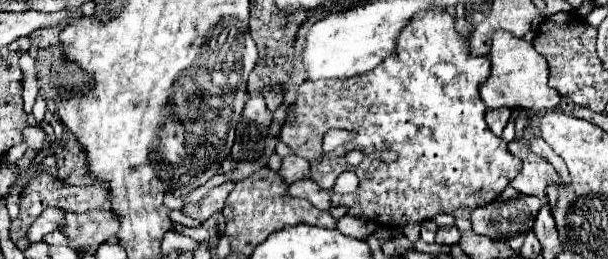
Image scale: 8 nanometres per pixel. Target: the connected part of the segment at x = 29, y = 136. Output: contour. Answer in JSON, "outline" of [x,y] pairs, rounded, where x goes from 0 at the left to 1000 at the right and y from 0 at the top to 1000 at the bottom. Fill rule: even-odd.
{"outline":[[[46,486],[43,510],[39,510],[39,548],[46,556],[46,571],[56,571],[56,579],[66,579],[66,571],[69,571],[72,533],[76,533],[76,517],[72,517],[72,502],[66,502],[66,494]]]}

